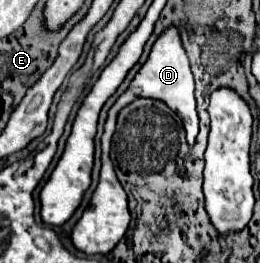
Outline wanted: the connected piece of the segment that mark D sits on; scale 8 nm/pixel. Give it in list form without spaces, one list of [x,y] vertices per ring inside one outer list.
[[[171,25],[169,29],[165,29],[157,41],[153,43],[153,49],[149,53],[149,59],[145,61],[145,65],[139,69],[139,73],[133,77],[129,89],[125,93],[119,95],[119,99],[115,101],[115,105],[109,109],[109,117],[105,121],[105,133],[103,133],[103,139],[101,143],[111,143],[111,135],[115,131],[115,121],[117,121],[117,113],[129,105],[131,101],[135,101],[137,97],[151,97],[151,99],[161,99],[165,101],[181,119],[183,119],[183,125],[185,125],[185,131],[187,131],[187,143],[189,147],[193,147],[195,143],[195,137],[197,137],[197,131],[199,131],[199,117],[197,117],[197,111],[195,111],[195,97],[193,97],[193,75],[191,75],[191,67],[189,67],[189,57],[185,53],[185,47],[181,43],[181,35],[179,35],[179,29],[175,25]]]

